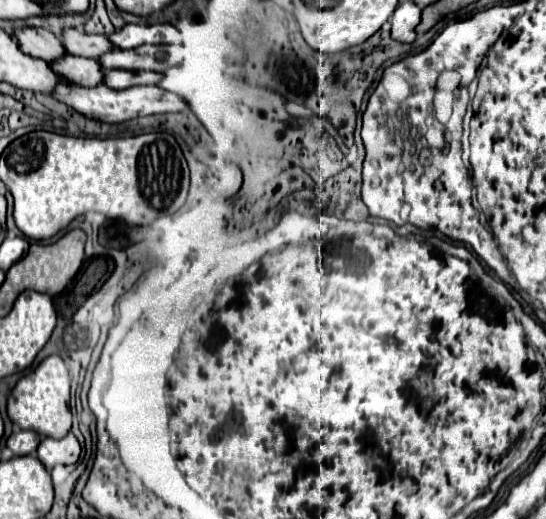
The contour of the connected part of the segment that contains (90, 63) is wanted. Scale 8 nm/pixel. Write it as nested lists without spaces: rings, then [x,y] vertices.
[[[66,54],[64,58],[50,64],[52,70],[62,74],[68,82],[74,82],[76,86],[98,86],[104,80],[104,72],[100,70],[100,62],[90,58],[80,58]]]

